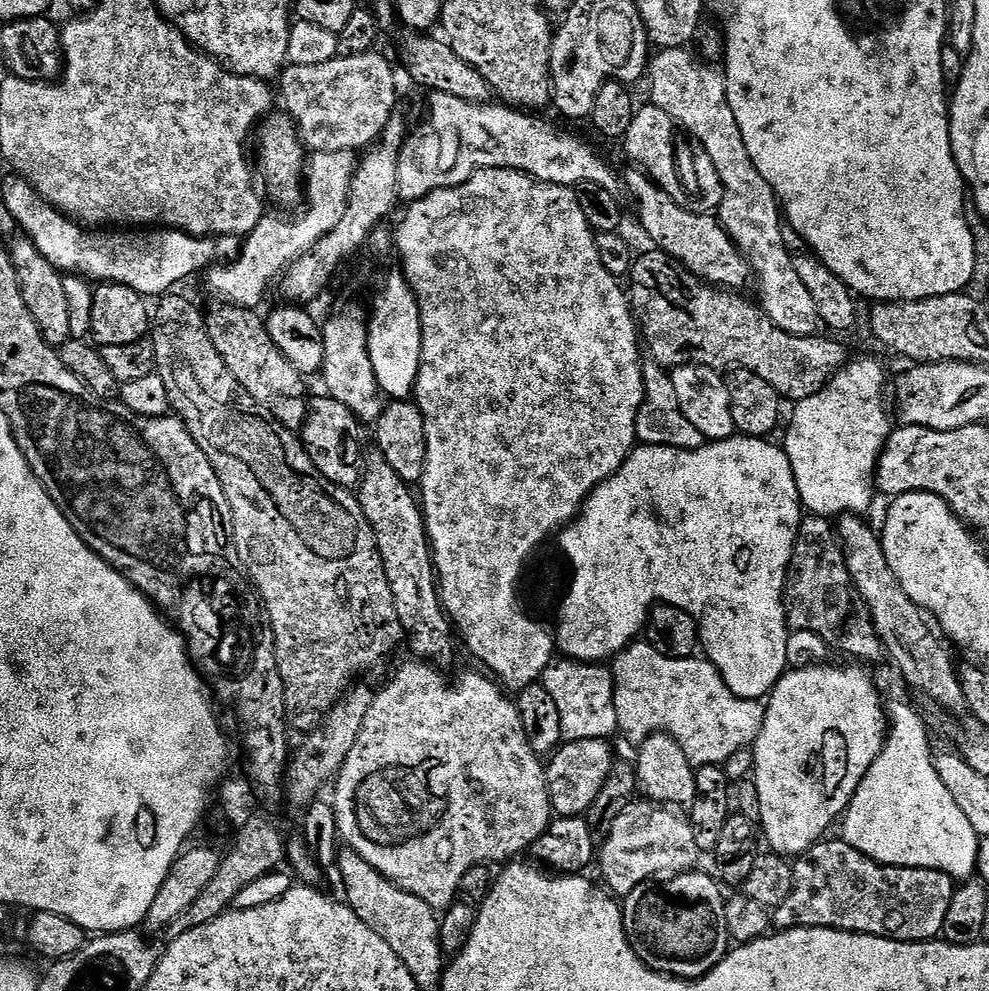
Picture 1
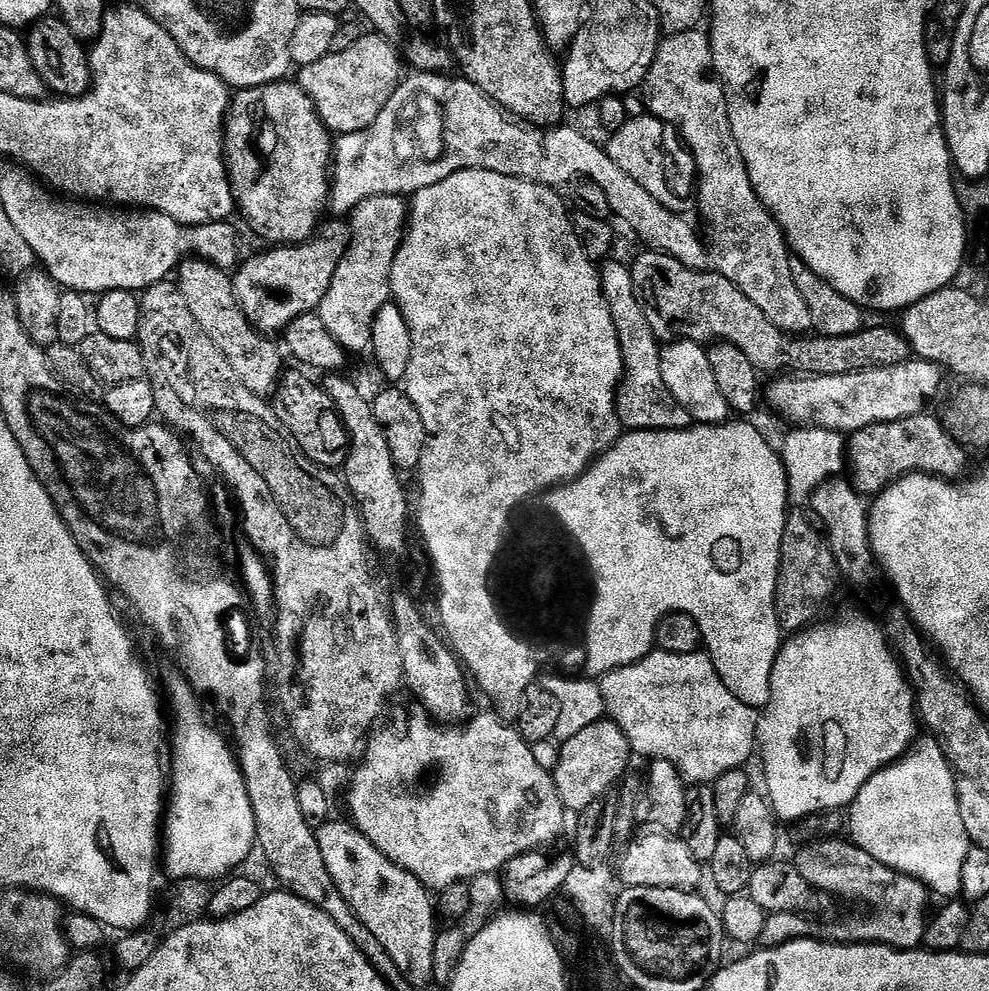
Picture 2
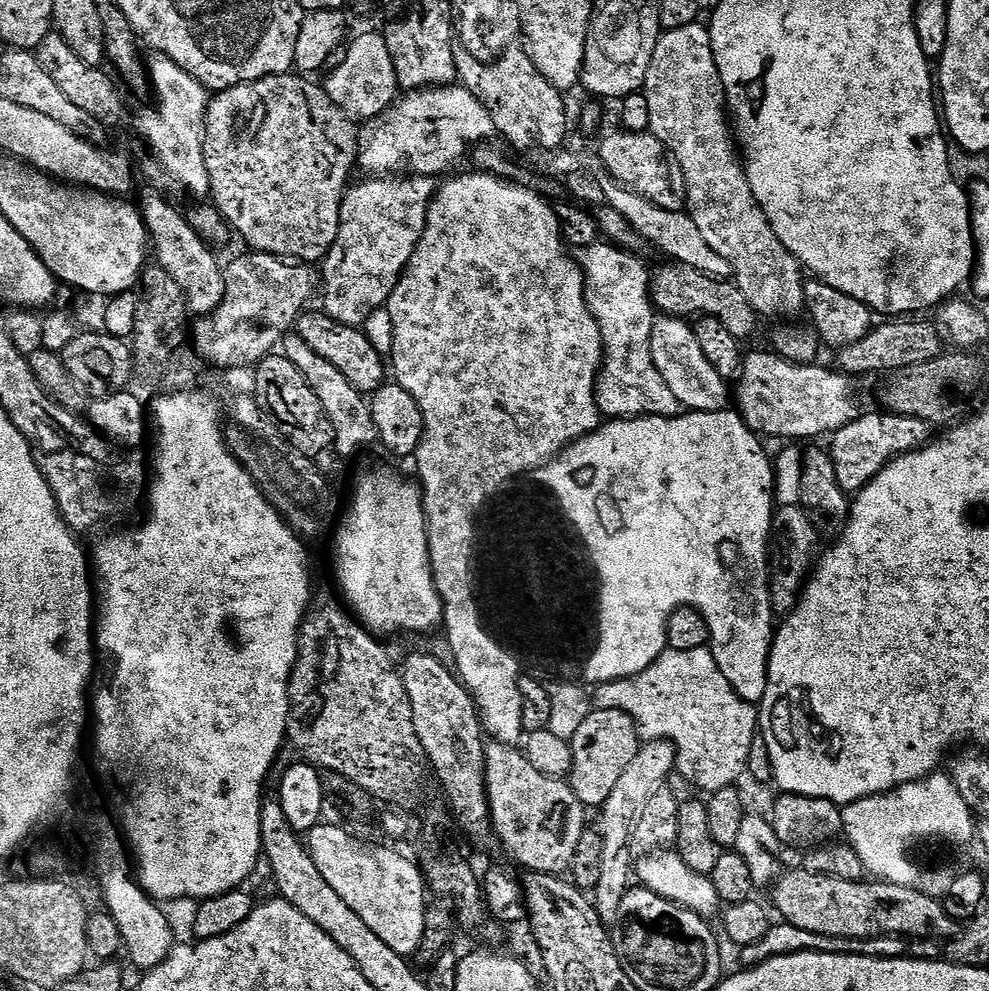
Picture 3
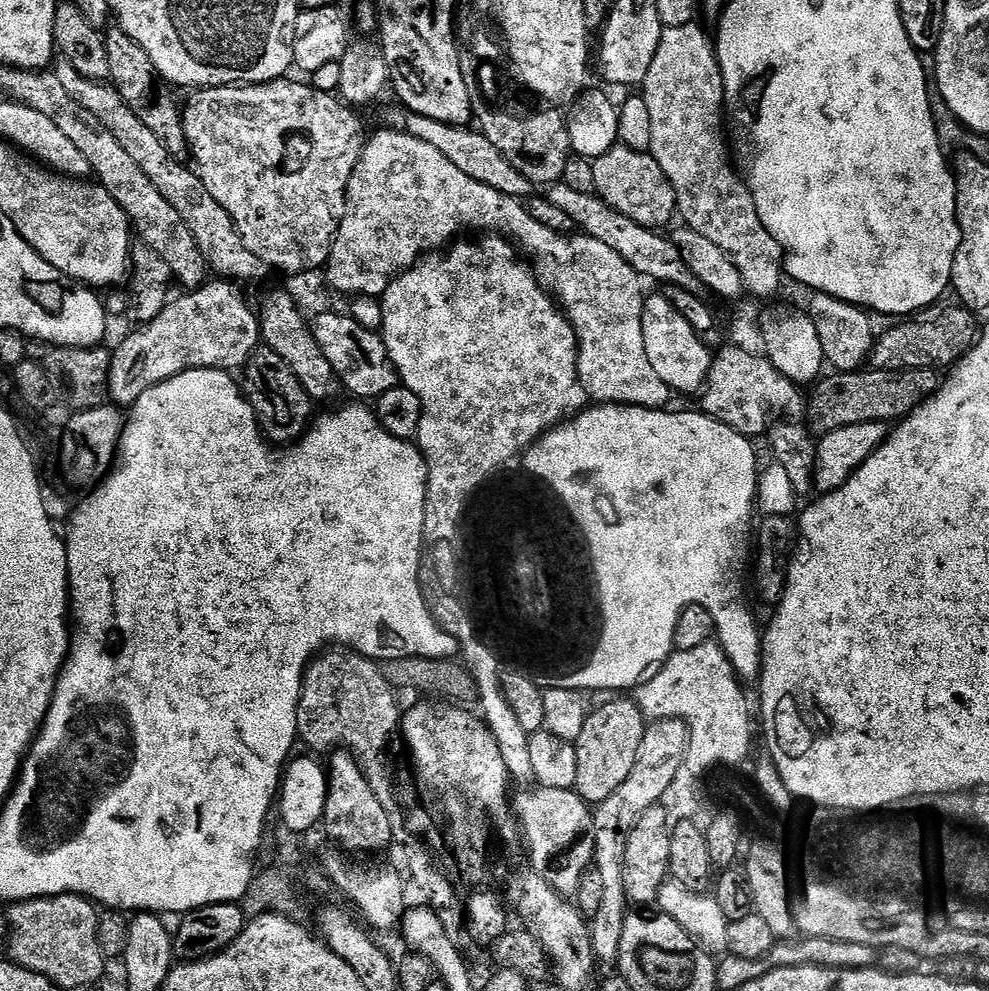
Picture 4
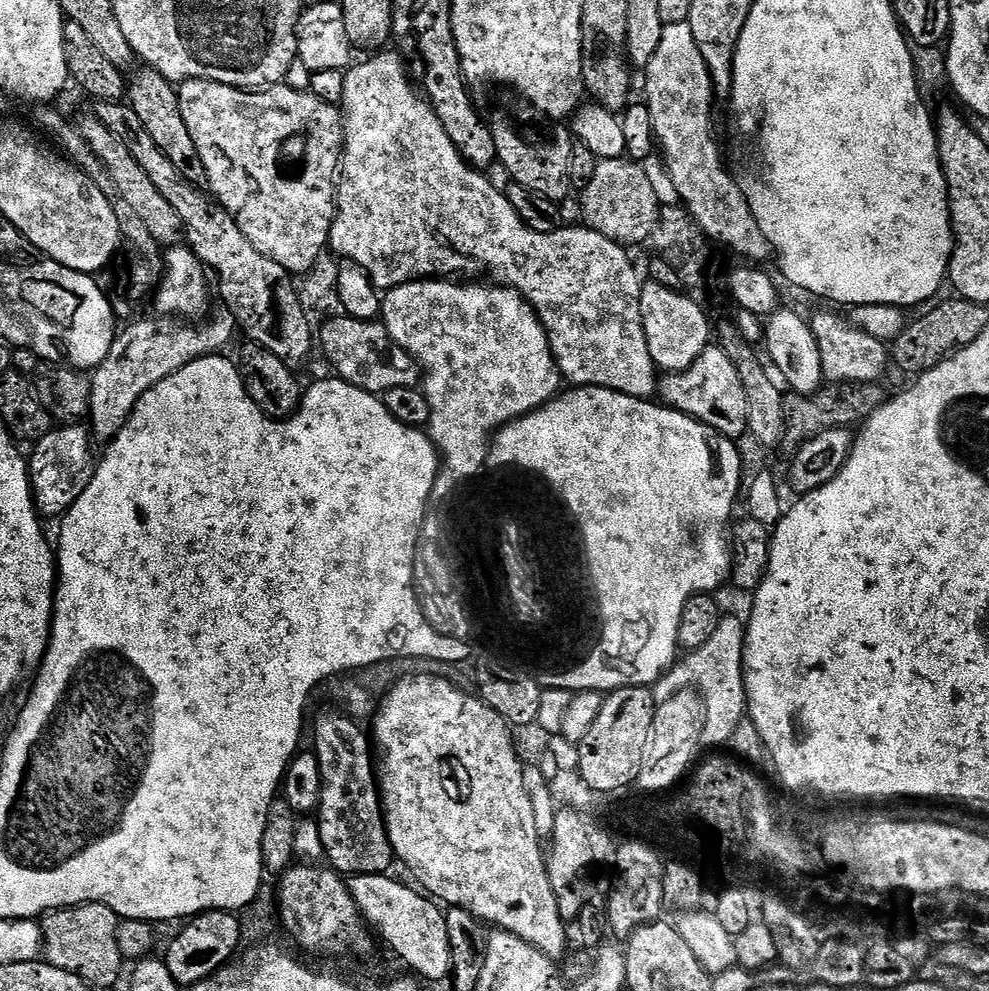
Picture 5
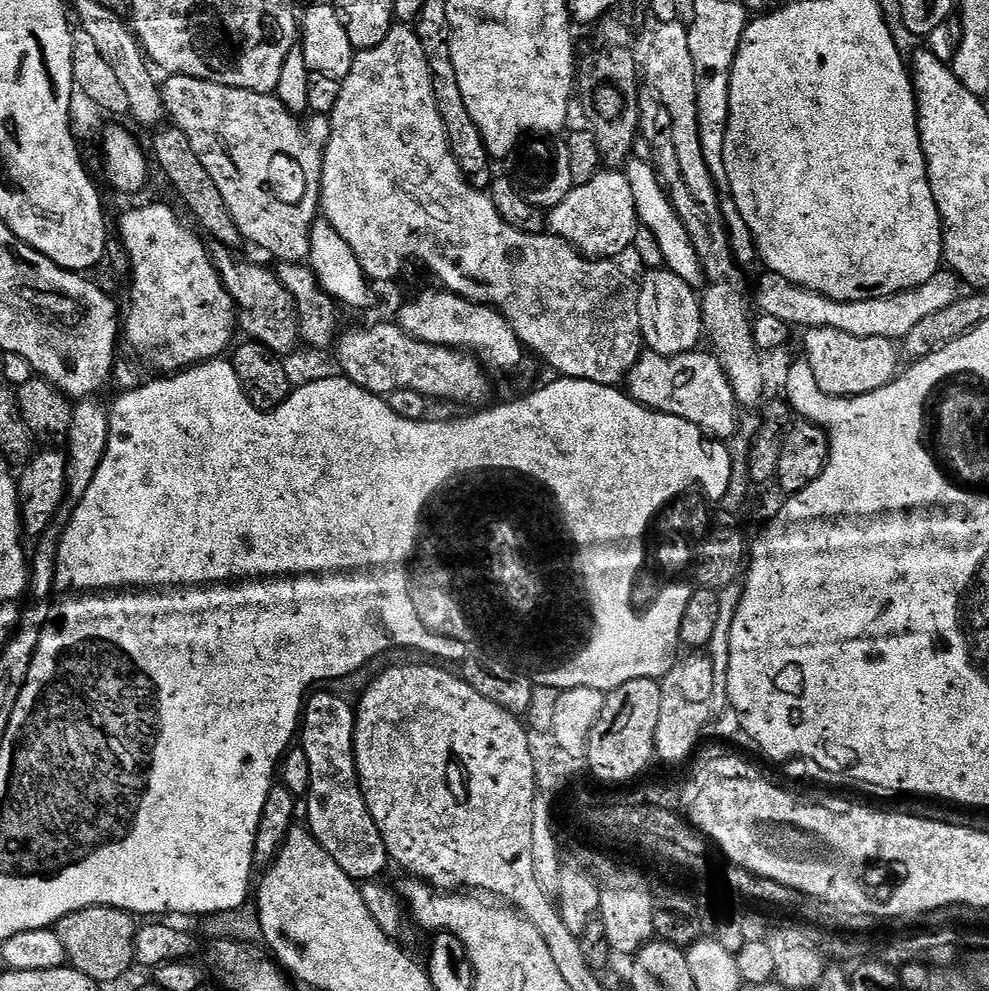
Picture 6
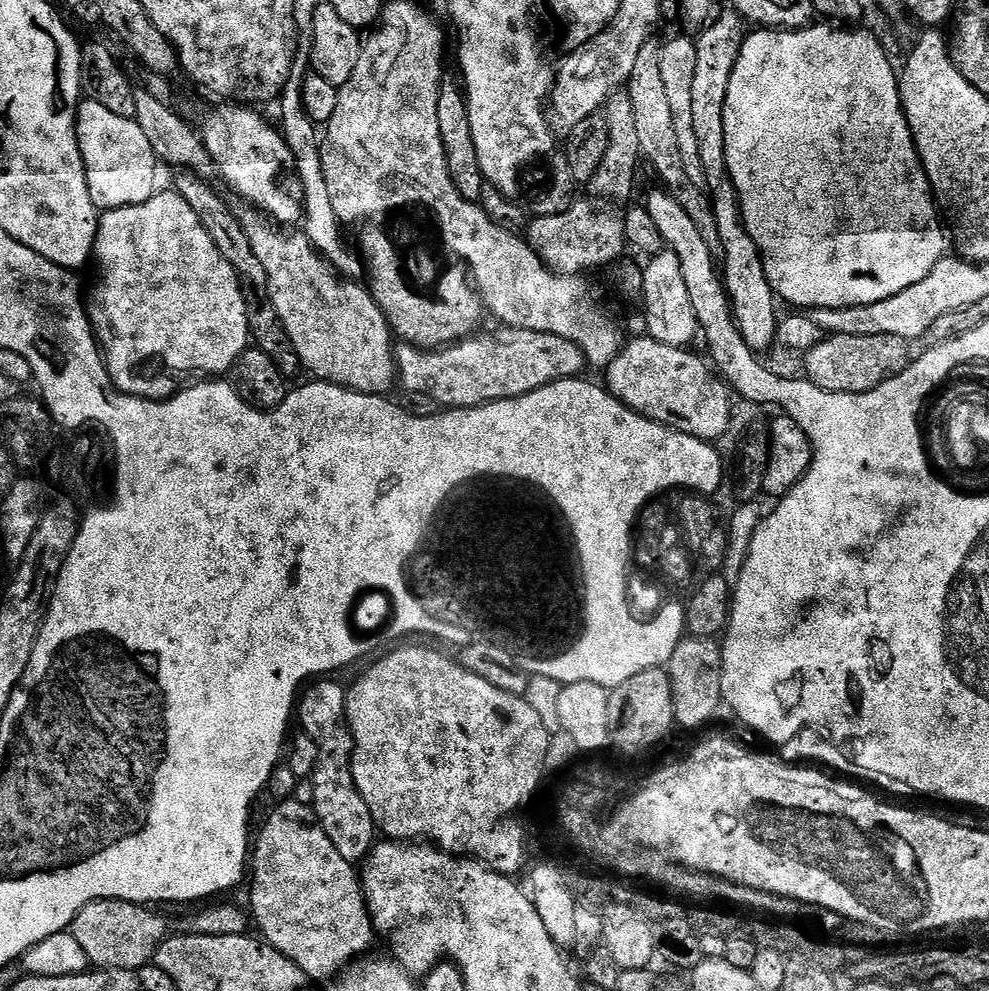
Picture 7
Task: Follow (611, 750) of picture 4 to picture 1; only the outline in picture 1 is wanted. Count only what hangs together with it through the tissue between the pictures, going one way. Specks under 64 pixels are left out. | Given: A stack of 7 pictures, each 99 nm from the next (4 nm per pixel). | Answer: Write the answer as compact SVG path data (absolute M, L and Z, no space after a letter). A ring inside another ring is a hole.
M570 740L561 743L561 748L552 756L552 761L547 761L544 769L544 786L548 794L548 804L550 808L556 811L557 817L580 816L589 807L595 805L599 792L603 788L603 784L613 775L612 770L612 752L608 749L609 741L602 740Z

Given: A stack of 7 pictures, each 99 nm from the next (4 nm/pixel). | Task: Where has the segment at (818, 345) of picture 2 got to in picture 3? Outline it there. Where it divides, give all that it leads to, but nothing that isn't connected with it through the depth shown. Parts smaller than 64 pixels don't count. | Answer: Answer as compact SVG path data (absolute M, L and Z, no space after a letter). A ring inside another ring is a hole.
M675 262L665 265L665 268L653 271L650 276L650 299L657 313L677 318L709 316L727 326L730 334L734 334L737 340L747 341L747 336L756 328L758 316L752 311L750 302L746 302L746 294L742 294L735 283L724 278L707 276L705 272L696 272ZM904 318L899 322L877 323L868 336L854 346L839 349L839 367L853 378L868 376L871 372L886 372L897 374L906 367L918 366L919 363L928 363L942 354L940 333L931 323L919 324L919 319Z

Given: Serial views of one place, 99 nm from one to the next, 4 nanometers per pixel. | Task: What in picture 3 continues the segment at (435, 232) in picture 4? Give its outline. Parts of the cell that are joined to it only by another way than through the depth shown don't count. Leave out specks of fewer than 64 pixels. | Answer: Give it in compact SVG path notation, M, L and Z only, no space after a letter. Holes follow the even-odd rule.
M415 174L409 175L407 178L364 178L361 179L361 184L355 188L355 186L349 187L344 194L344 201L342 202L342 210L340 211L340 229L338 230L338 238L336 244L328 255L324 257L322 261L322 296L324 292L324 304L322 304L322 310L330 318L334 318L338 322L342 322L346 326L351 328L360 328L364 326L364 323L372 316L372 311L375 308L383 309L388 303L390 294L394 290L396 281L400 279L400 276L404 272L404 267L410 262L410 258L414 254L417 242L422 238L424 233L424 227L428 221L428 206L432 202L432 197L436 195L438 187L437 181L431 176L417 176ZM597 242L579 253L578 263L584 271L584 297L588 303L590 314L598 322L598 330L604 343L604 363L600 366L600 375L596 377L596 401L600 407L600 415L604 418L630 420L637 416L679 416L682 405L674 398L672 391L666 386L662 374L652 361L650 338L652 337L652 321L654 305L650 299L650 272L633 253L617 248L611 242Z

